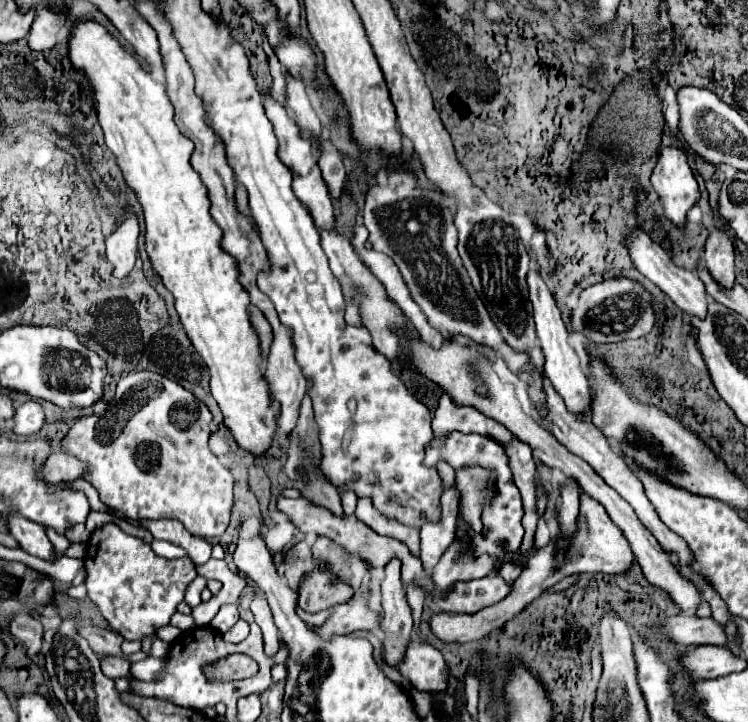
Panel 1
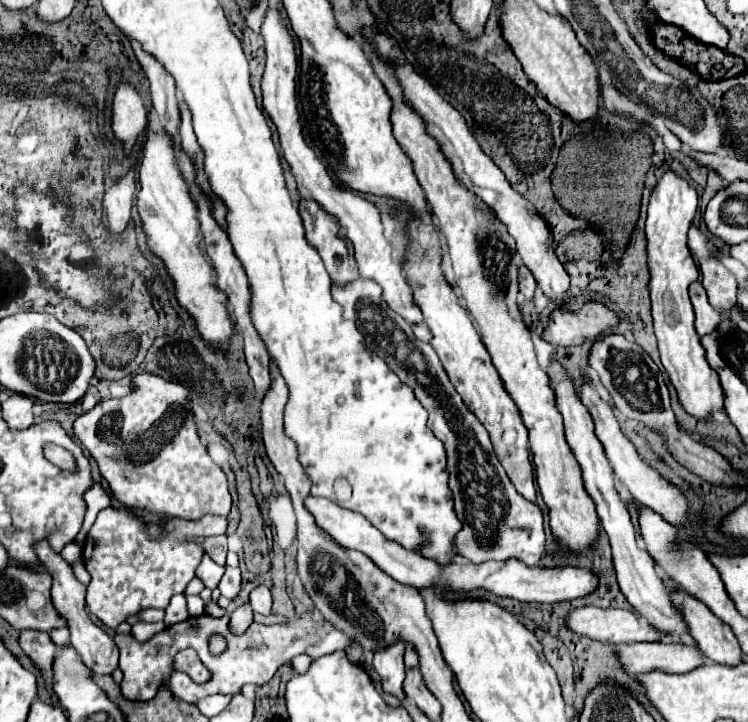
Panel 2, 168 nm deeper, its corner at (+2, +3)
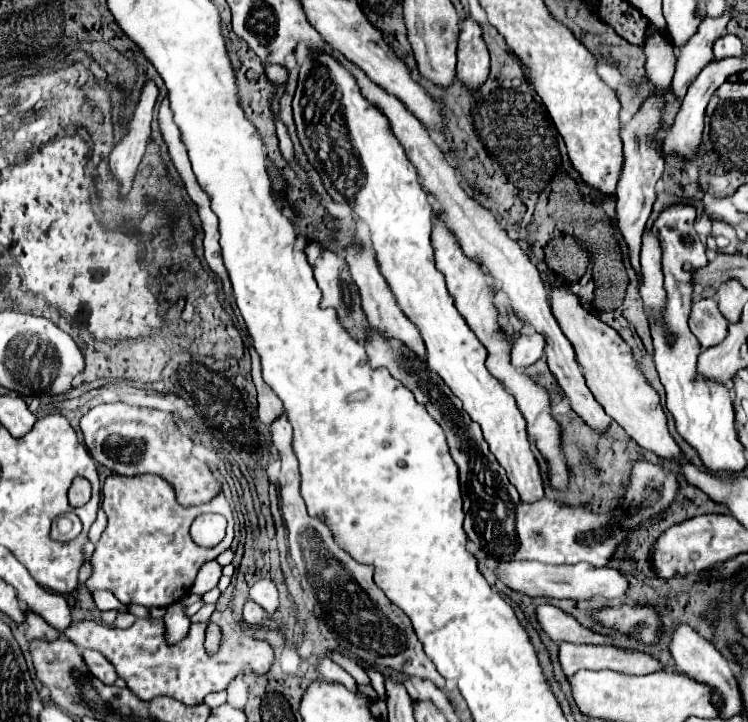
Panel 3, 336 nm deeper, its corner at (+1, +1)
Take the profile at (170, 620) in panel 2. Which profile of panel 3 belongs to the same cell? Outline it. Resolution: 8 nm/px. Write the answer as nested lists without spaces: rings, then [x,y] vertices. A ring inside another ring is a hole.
[[[174,603],[172,607],[168,607],[162,621],[164,621],[164,637],[168,645],[174,645],[186,637],[190,619],[184,615],[184,607],[180,603]]]

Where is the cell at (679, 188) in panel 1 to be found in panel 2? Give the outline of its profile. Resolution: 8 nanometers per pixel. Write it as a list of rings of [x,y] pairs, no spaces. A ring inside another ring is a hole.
[[[673,169],[665,171],[651,191],[649,217],[645,223],[647,247],[649,247],[649,269],[651,269],[651,309],[655,335],[659,341],[661,363],[669,373],[673,387],[677,389],[679,401],[687,413],[697,419],[711,415],[713,409],[723,409],[723,391],[717,373],[709,367],[705,359],[705,349],[699,343],[695,331],[695,315],[687,295],[687,287],[699,277],[699,269],[687,247],[687,229],[697,211],[697,191],[679,177]]]

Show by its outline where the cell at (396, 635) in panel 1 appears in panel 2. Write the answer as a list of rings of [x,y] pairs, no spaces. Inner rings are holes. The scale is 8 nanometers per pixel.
[[[395,641],[373,653],[373,667],[381,675],[383,689],[395,693],[397,697],[403,697],[403,679],[405,679],[403,655],[405,641]]]

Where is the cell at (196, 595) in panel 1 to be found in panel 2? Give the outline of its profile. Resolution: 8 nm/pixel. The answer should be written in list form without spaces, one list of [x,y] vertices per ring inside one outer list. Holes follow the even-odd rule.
[[[185,595],[187,599],[187,609],[189,609],[189,615],[203,615],[203,607],[205,607],[205,601],[199,597],[199,595]]]

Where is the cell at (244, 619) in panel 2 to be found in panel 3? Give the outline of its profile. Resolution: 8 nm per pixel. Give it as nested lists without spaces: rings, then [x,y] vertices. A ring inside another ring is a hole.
[[[246,601],[244,605],[244,621],[250,625],[258,625],[262,623],[266,611],[262,611],[262,607],[258,607],[254,601]]]

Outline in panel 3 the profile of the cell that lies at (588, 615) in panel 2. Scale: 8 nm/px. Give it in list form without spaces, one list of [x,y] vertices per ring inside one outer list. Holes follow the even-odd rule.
[[[538,605],[534,609],[538,625],[542,627],[542,631],[554,641],[554,643],[562,643],[562,641],[570,641],[570,643],[592,643],[592,645],[602,645],[608,643],[610,639],[604,635],[598,635],[586,627],[582,627],[574,617],[570,617],[568,613],[560,611],[558,607],[552,605]]]

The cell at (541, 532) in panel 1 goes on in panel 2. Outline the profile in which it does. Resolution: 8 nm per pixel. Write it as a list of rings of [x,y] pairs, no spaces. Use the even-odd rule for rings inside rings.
[[[359,277],[349,285],[333,285],[333,299],[343,305],[345,317],[357,319],[357,329],[365,335],[367,345],[373,347],[389,369],[413,389],[415,397],[429,413],[427,427],[445,445],[449,487],[455,497],[455,513],[463,523],[455,537],[457,555],[469,559],[471,563],[509,561],[519,557],[519,561],[529,567],[537,565],[545,553],[541,509],[515,491],[497,461],[487,429],[465,407],[459,393],[453,389],[433,347],[419,341],[413,335],[411,325],[403,317],[397,317],[397,313],[381,301],[381,287],[373,281]]]

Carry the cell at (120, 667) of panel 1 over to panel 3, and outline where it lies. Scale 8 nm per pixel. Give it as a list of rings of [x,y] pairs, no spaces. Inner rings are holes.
[[[83,650],[82,657],[84,657],[84,661],[86,661],[86,665],[90,667],[90,673],[96,677],[96,679],[100,679],[102,683],[106,683],[106,685],[114,685],[114,681],[116,681],[116,671],[114,671],[114,665],[104,657],[100,652],[96,650]]]

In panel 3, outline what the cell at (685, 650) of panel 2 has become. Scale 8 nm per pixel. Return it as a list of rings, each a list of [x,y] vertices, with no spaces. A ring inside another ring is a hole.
[[[560,643],[558,645],[558,661],[564,675],[574,675],[580,669],[610,669],[628,675],[646,675],[652,671],[664,669],[654,657],[640,651],[616,649],[610,645],[576,645],[576,643]]]

